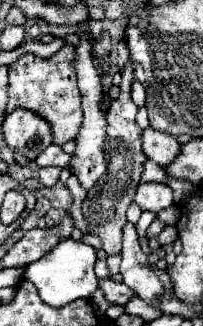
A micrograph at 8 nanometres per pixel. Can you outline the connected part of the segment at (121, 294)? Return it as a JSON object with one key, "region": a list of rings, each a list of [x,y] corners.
{"region":[[[98,278],[98,288],[104,292],[104,296],[110,304],[124,306],[132,296],[136,296],[130,292],[130,288],[124,282],[114,282],[110,278]]]}

